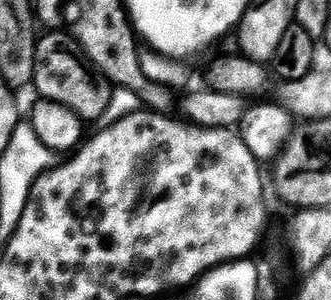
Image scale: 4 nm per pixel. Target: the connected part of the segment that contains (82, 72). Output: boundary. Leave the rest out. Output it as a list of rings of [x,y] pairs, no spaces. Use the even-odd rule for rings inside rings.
[[[53,30],[45,35],[38,39],[35,54],[32,87],[37,88],[36,95],[43,100],[59,102],[59,106],[67,106],[67,110],[74,112],[82,122],[96,122],[107,110],[114,89],[90,64],[76,40],[61,30]]]

